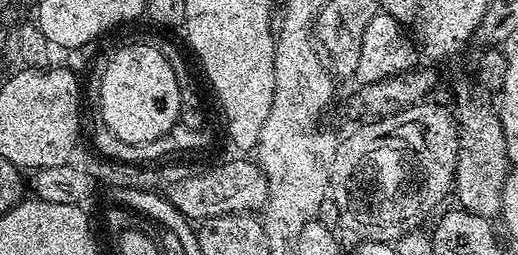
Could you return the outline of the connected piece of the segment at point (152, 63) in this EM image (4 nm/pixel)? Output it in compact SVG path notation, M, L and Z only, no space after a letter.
M132 43L129 47L118 48L100 75L100 119L108 126L107 134L124 142L146 142L162 138L180 122L181 90L173 61L168 60L158 48L148 43Z

